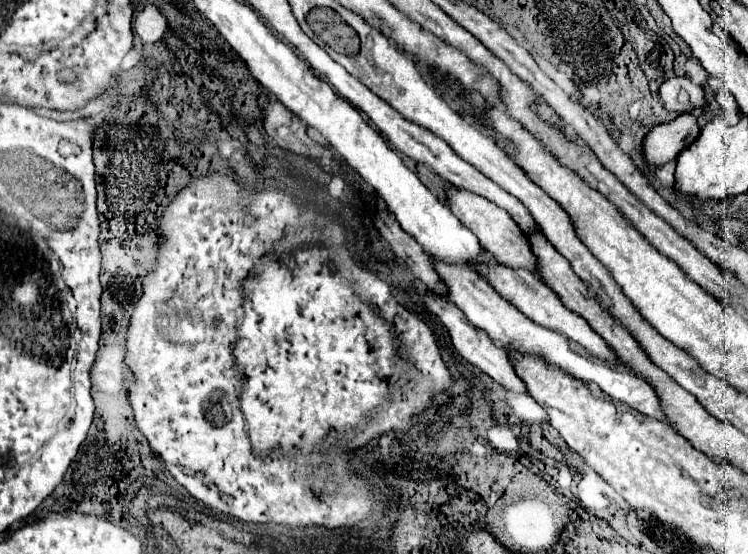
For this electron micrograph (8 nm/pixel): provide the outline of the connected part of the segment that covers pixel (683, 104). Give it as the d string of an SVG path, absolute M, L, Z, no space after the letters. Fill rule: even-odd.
M671 77L661 85L661 103L667 111L685 113L705 107L705 93L687 77Z

